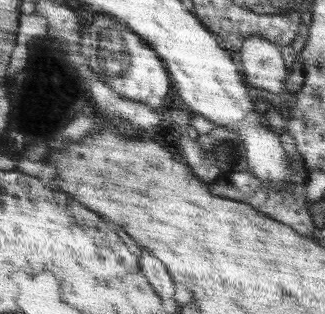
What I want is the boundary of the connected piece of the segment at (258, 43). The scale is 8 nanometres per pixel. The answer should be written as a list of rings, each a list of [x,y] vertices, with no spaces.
[[[253,35],[243,42],[237,60],[249,87],[275,95],[276,100],[291,94],[285,87],[288,72],[279,45]]]

